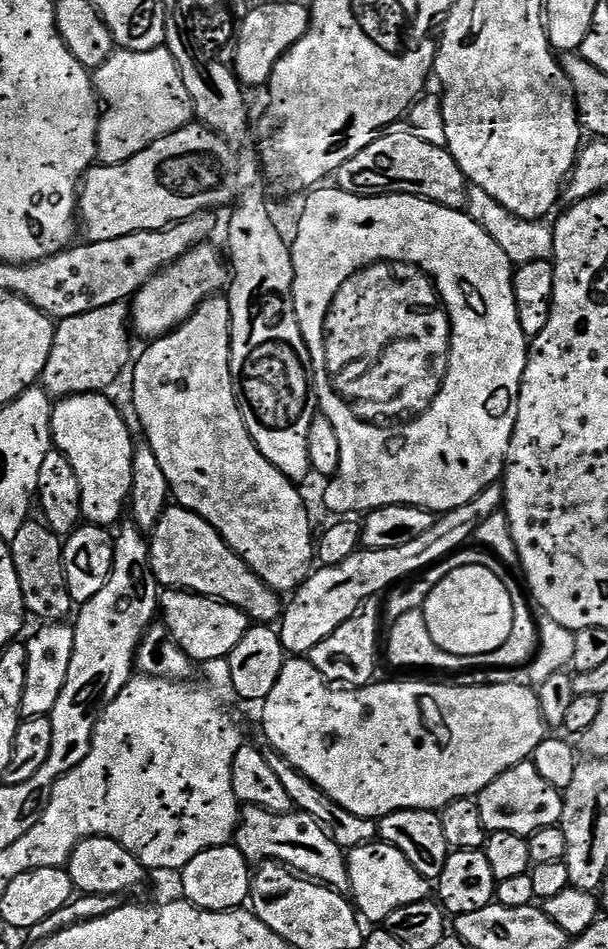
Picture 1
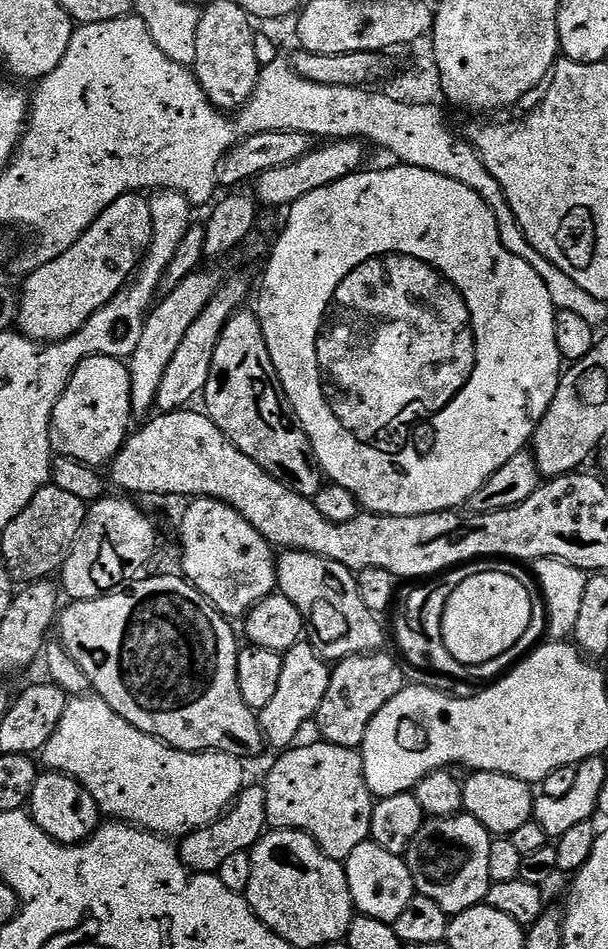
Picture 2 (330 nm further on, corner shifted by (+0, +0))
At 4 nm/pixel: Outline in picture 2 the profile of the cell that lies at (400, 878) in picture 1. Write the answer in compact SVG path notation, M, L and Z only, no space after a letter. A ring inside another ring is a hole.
M371 842L359 844L354 849L354 854L350 854L347 860L343 861L343 865L346 878L350 882L352 901L361 916L378 918L378 922L395 925L402 910L406 910L412 897L417 895L407 859L390 854L390 850L382 850L382 846Z

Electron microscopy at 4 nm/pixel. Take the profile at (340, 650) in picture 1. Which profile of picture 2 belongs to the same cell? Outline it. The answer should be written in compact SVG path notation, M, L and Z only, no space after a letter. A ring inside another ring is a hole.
M381 650L362 656L347 656L331 669L332 677L330 686L326 686L326 698L322 698L322 706L314 717L314 724L320 727L320 732L324 735L321 737L327 743L359 749L363 745L368 723L374 718L374 714L378 714L378 710L382 710L382 706L386 706L386 702L390 702L390 698L394 698L394 694L398 694L406 686L404 672L400 669L401 661L395 655L387 656L386 653L387 651Z

